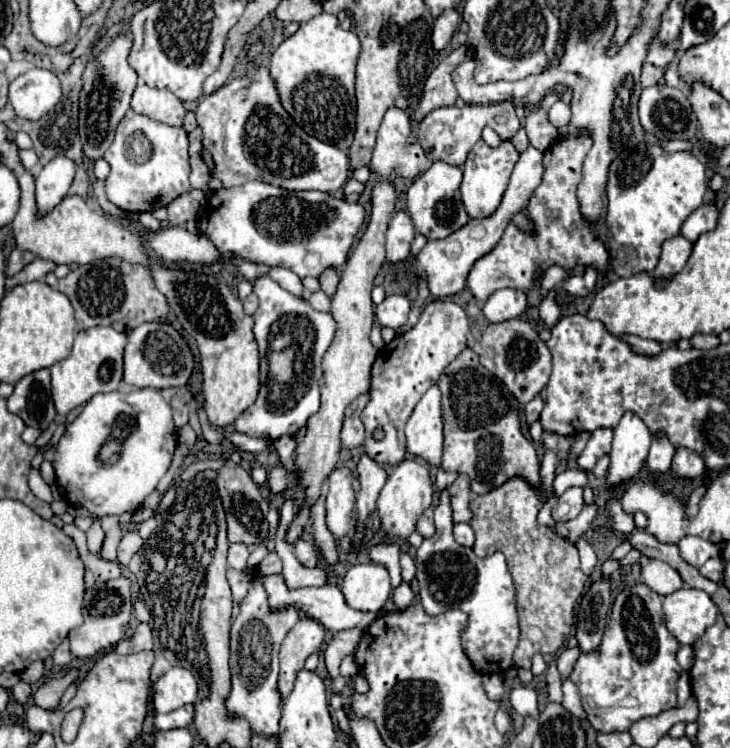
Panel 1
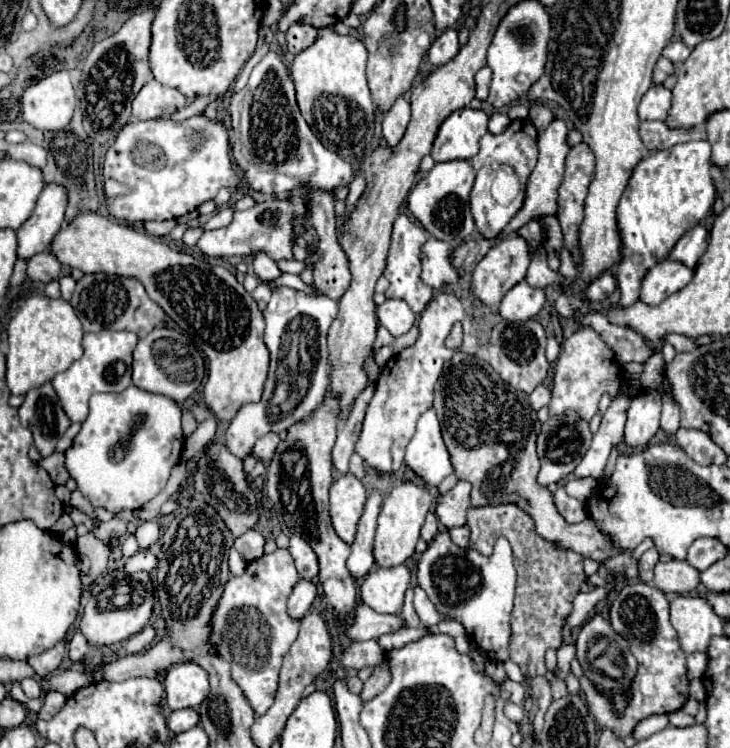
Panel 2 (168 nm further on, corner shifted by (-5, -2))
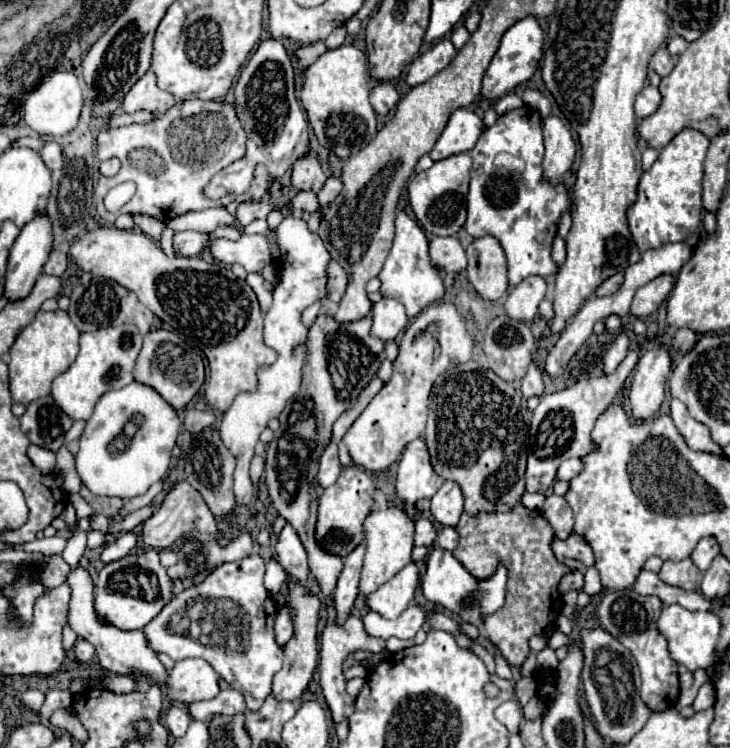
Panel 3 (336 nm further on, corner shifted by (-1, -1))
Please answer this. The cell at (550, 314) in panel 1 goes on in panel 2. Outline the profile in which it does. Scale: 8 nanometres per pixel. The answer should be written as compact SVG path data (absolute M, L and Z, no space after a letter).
M567 249L561 251L561 265L558 273L563 275L563 277L571 277L571 279L577 277L577 267L575 267L575 263L571 261L571 255L569 255Z

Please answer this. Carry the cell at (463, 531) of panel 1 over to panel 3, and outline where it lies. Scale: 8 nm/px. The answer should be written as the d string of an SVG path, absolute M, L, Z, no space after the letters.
M443 528L443 530L437 534L435 546L443 548L443 550L453 550L457 544L459 544L459 536L457 536L455 528Z

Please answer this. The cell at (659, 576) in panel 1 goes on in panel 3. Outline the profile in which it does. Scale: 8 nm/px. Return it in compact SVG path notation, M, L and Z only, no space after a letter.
M685 558L679 562L665 560L659 572L659 578L669 586L677 586L683 590L697 590L703 578L703 572L691 562L691 558Z

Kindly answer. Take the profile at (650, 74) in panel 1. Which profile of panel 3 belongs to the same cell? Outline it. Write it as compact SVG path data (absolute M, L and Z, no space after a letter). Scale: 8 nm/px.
M665 46L659 48L659 50L653 54L651 62L649 62L649 68L655 70L659 76L667 76L667 74L673 70L673 66L675 66L675 58L667 52Z

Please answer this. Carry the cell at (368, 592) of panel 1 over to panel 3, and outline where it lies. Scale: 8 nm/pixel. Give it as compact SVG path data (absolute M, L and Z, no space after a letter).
M409 562L399 574L367 598L367 606L385 618L397 618L413 600L419 586L419 568Z

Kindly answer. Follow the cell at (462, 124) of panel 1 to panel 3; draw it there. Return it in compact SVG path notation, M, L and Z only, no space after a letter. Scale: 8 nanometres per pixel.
M467 108L455 110L429 156L433 160L443 160L453 154L473 150L483 128L485 128L483 120L473 110Z

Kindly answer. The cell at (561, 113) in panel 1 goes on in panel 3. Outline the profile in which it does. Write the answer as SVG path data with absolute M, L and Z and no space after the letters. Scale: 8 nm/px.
M549 114L543 120L543 136L545 136L545 158L543 158L545 178L549 178L553 184L559 184L575 160L577 150L575 140L569 128L553 114Z

